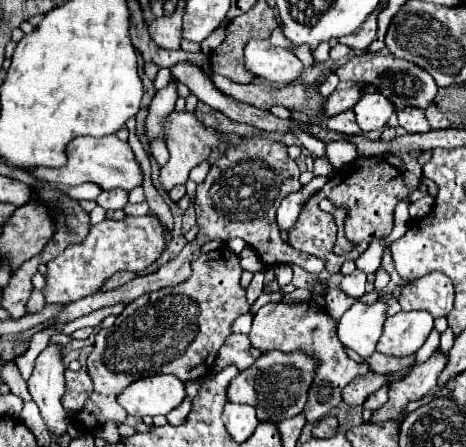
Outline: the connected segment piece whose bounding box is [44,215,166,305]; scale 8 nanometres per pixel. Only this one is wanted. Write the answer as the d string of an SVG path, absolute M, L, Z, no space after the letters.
M154 215L144 217L124 217L120 221L106 219L90 227L88 237L72 247L66 247L62 255L48 263L44 299L46 303L68 305L88 295L94 295L102 289L104 281L108 281L118 271L142 271L154 261L160 259L166 249L166 233L162 223Z

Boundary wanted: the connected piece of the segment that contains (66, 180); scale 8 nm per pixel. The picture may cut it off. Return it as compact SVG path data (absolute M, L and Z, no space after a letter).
M106 135L106 137L76 137L68 145L68 163L60 169L34 169L30 175L46 181L56 181L62 185L80 185L80 183L96 183L102 189L124 189L132 191L144 181L144 173L140 163L136 161L132 149L128 143L120 141L116 135Z

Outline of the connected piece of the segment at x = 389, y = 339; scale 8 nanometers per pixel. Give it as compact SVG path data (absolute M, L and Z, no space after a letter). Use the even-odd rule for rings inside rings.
M400 311L386 319L376 351L392 357L410 357L424 345L432 327L434 319L428 311Z

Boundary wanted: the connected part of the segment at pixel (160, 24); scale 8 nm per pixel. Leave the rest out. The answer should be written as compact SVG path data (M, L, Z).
M184 1L178 3L178 9L172 15L164 15L160 19L154 19L148 25L150 39L162 47L162 49L180 49L182 41L182 11L184 11Z

